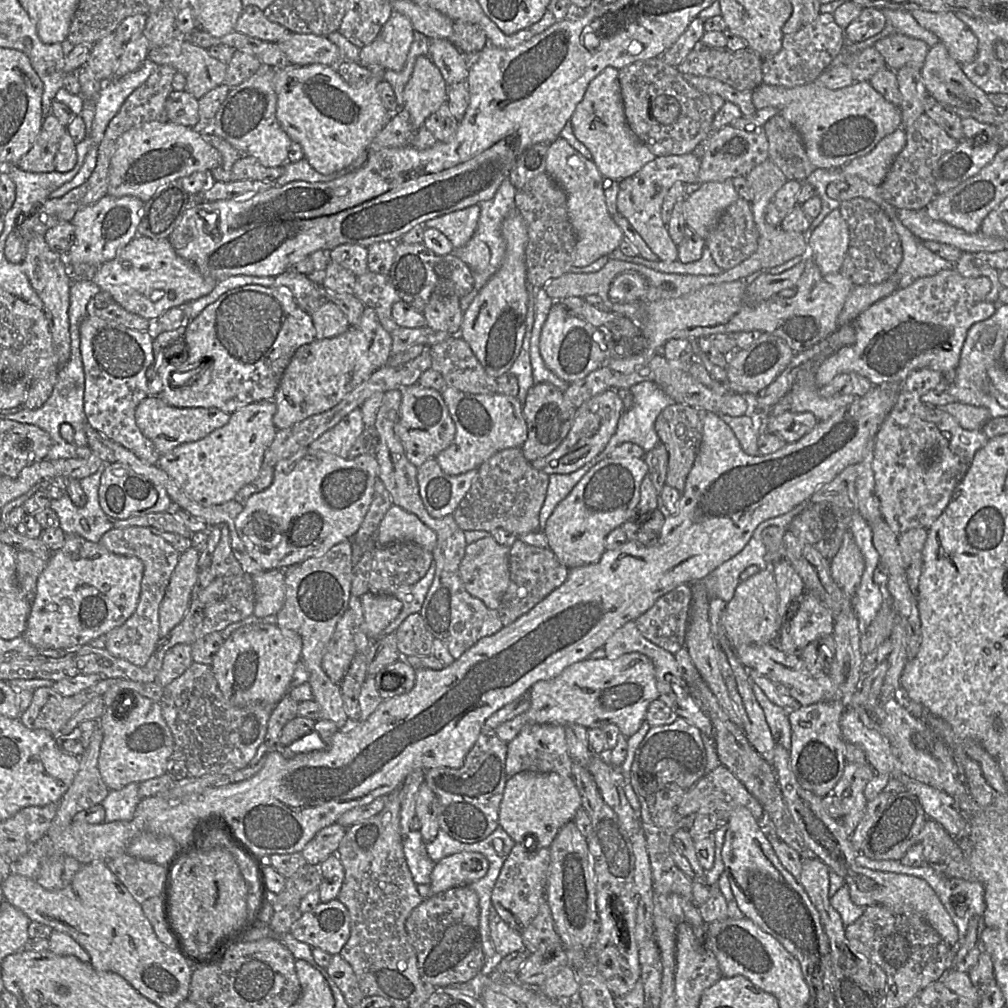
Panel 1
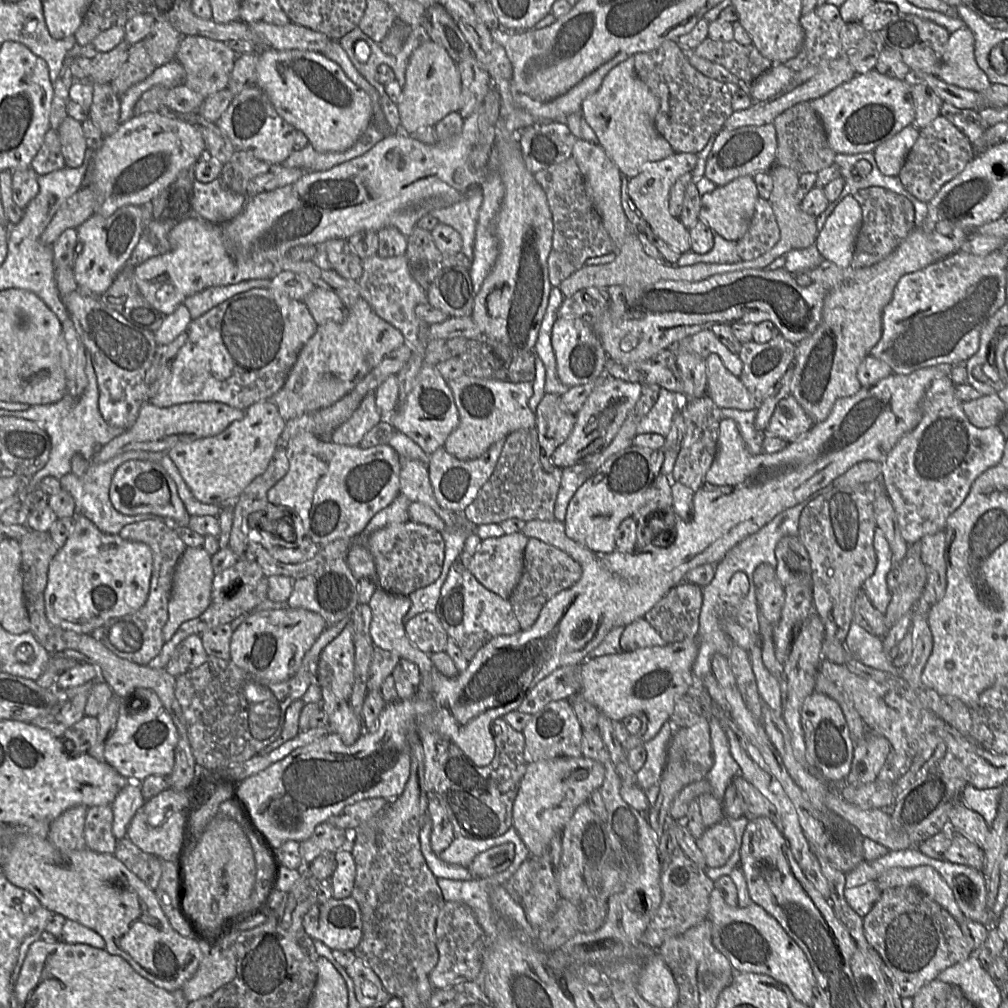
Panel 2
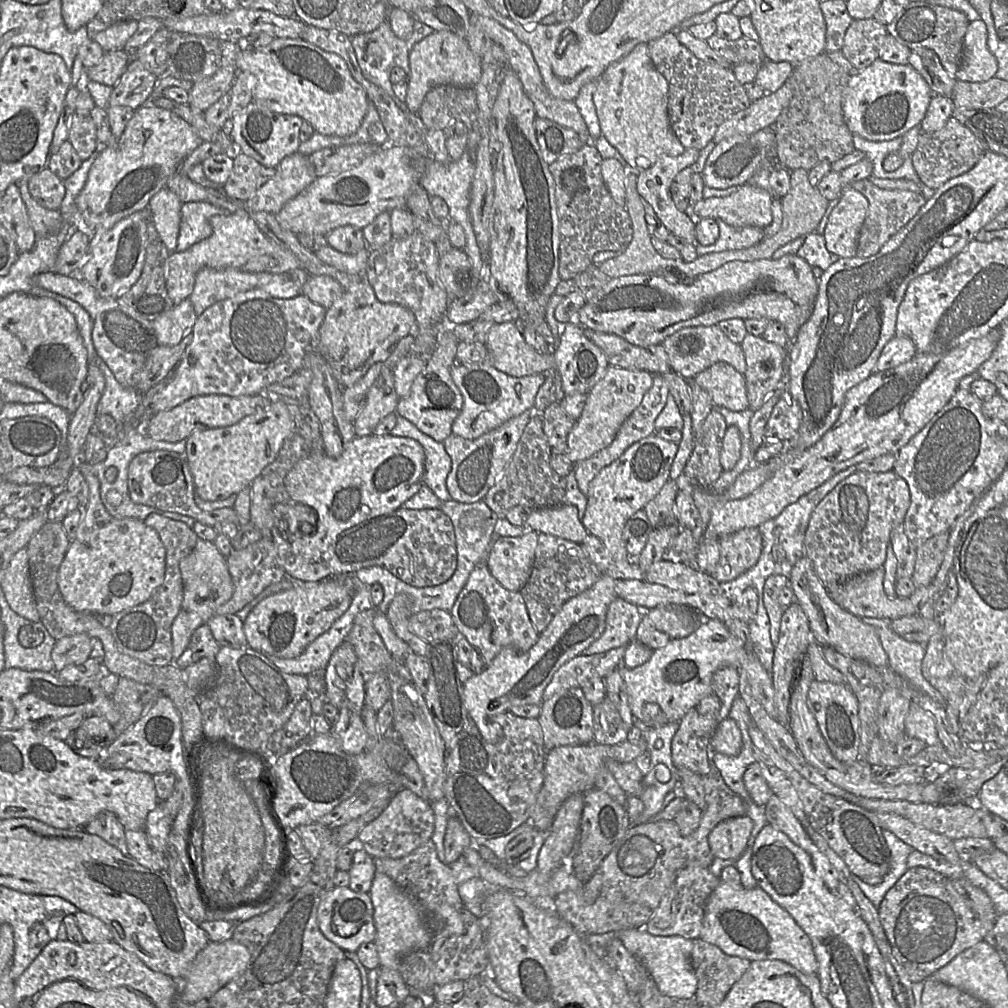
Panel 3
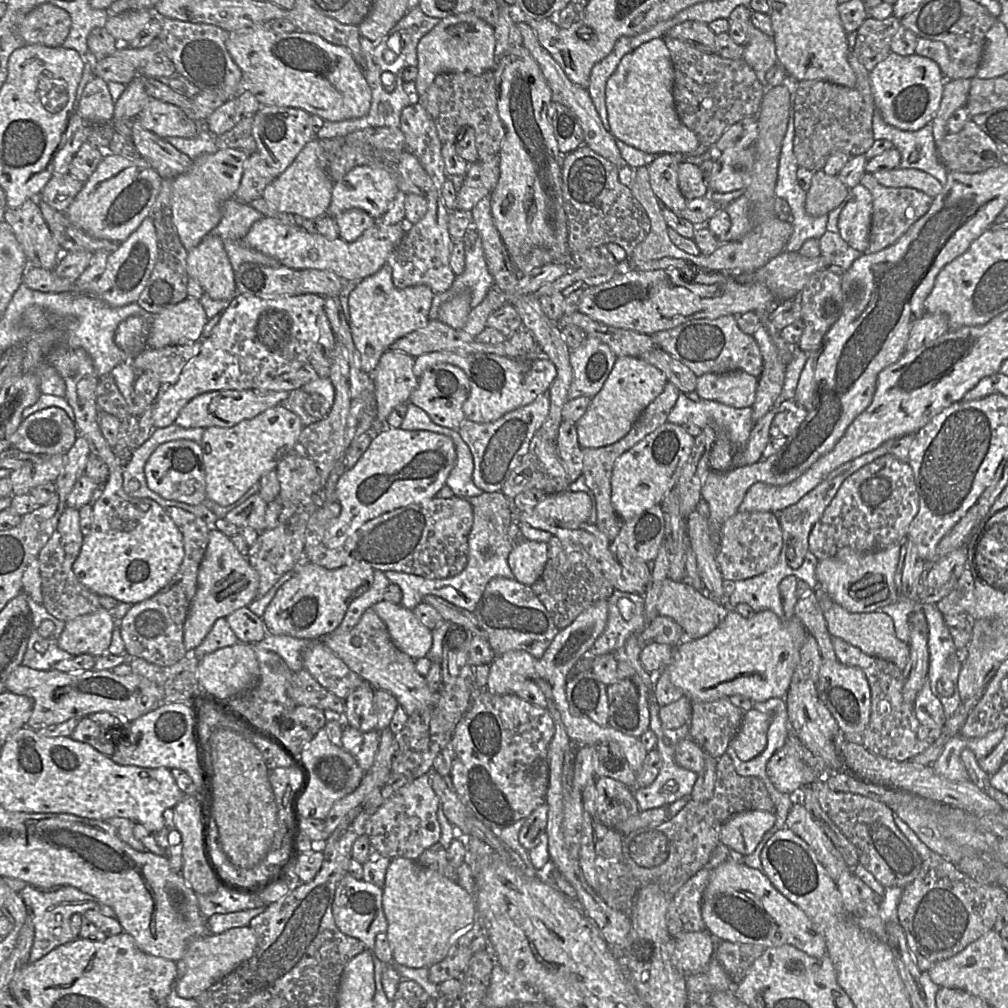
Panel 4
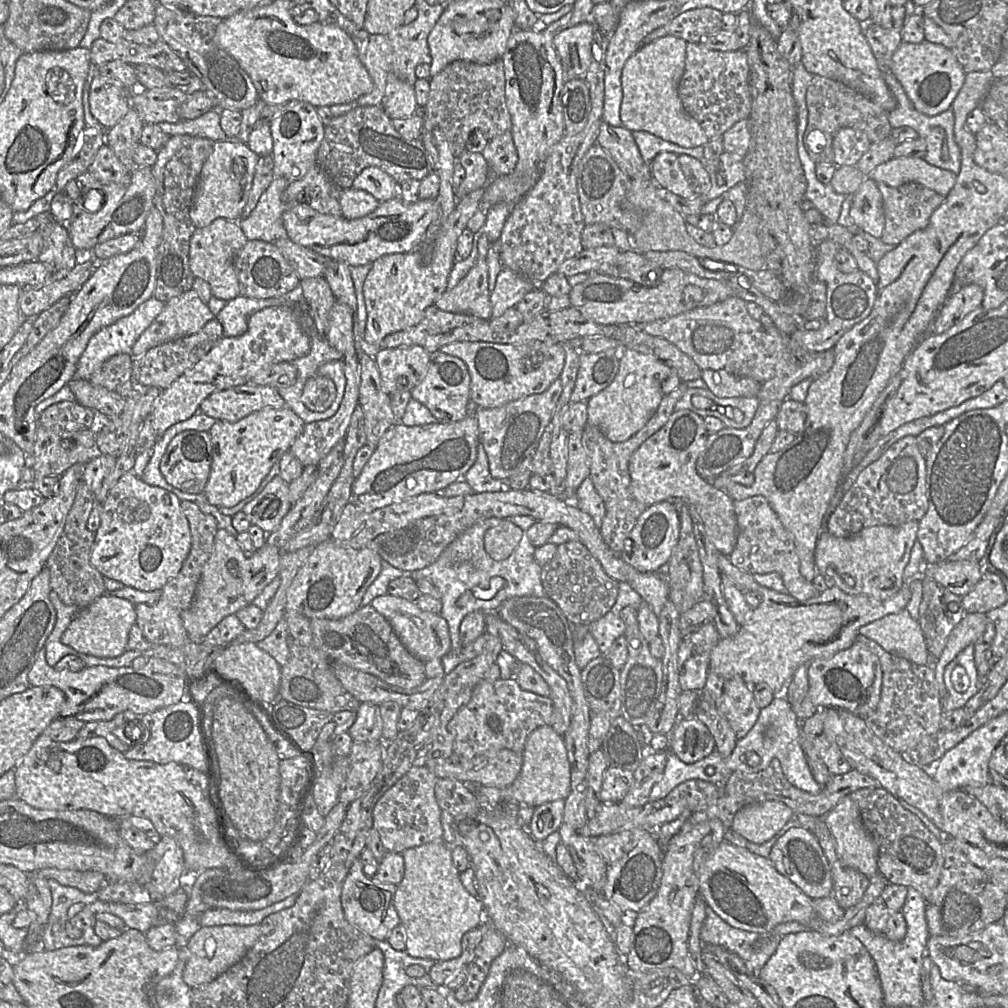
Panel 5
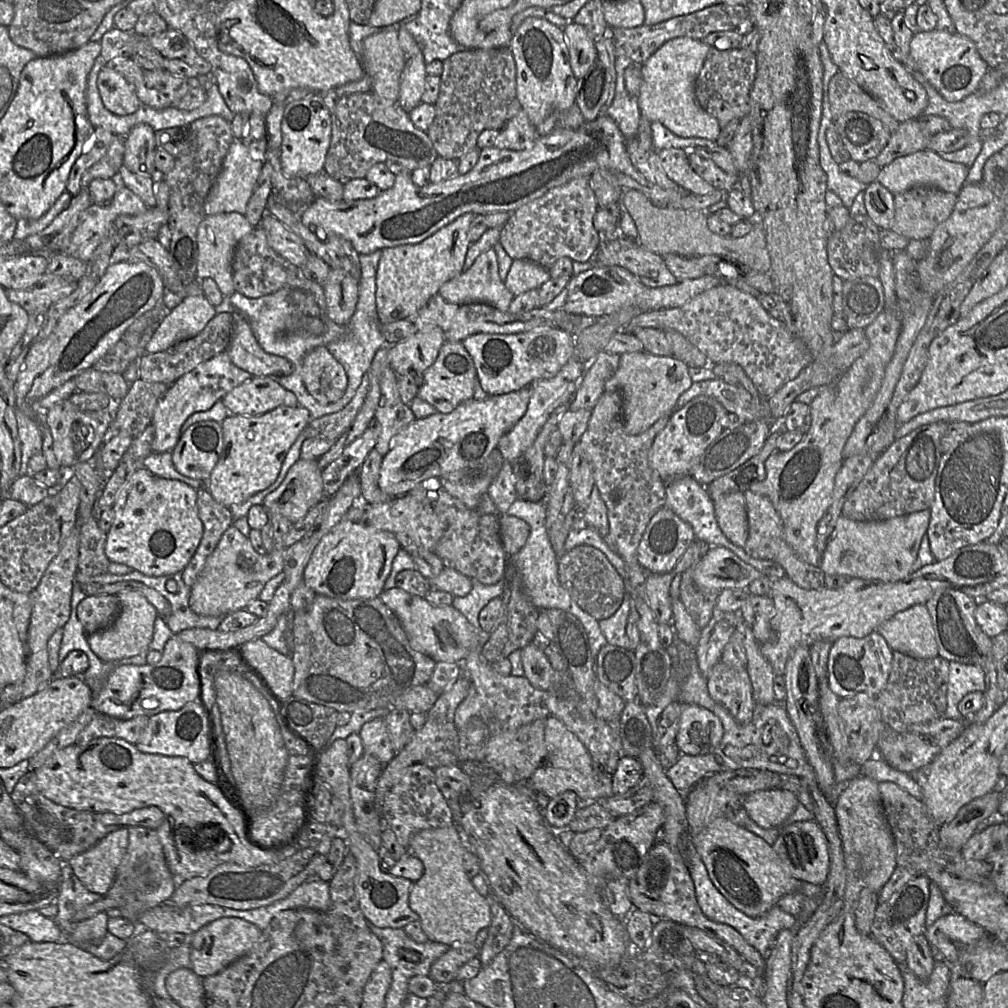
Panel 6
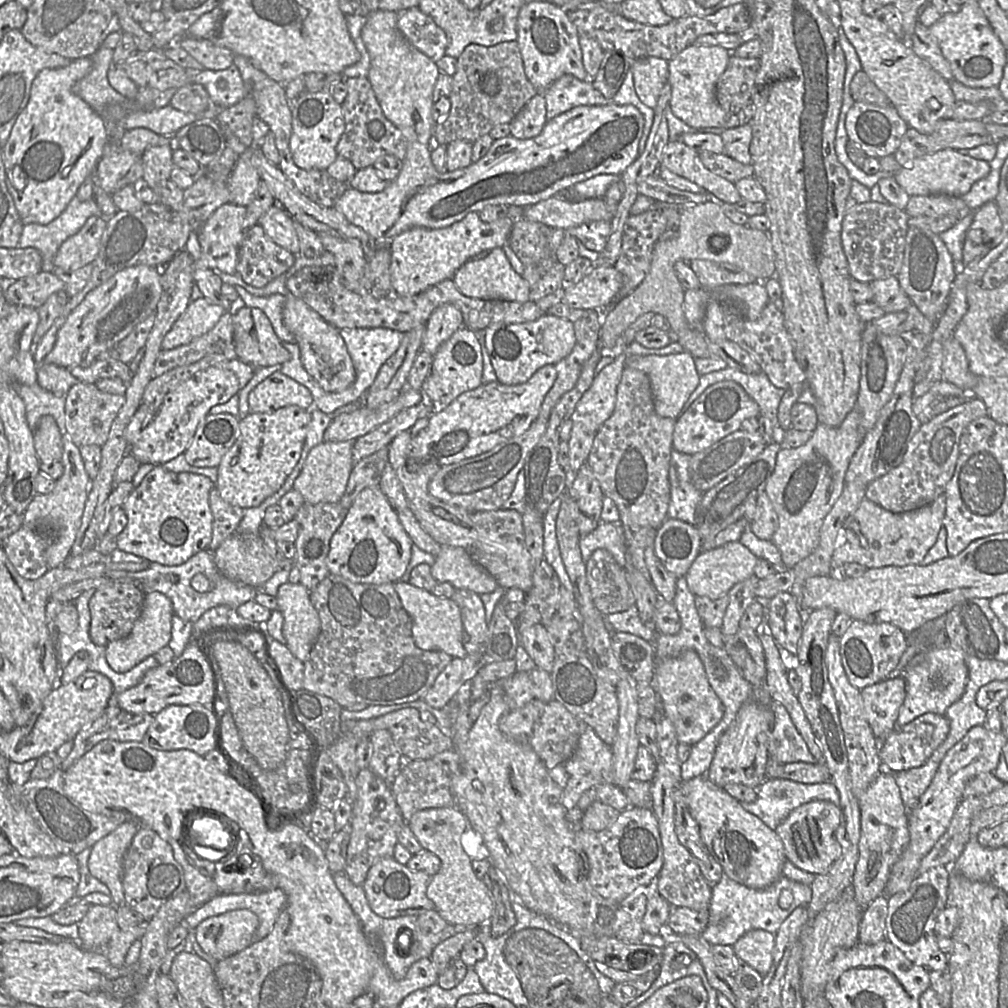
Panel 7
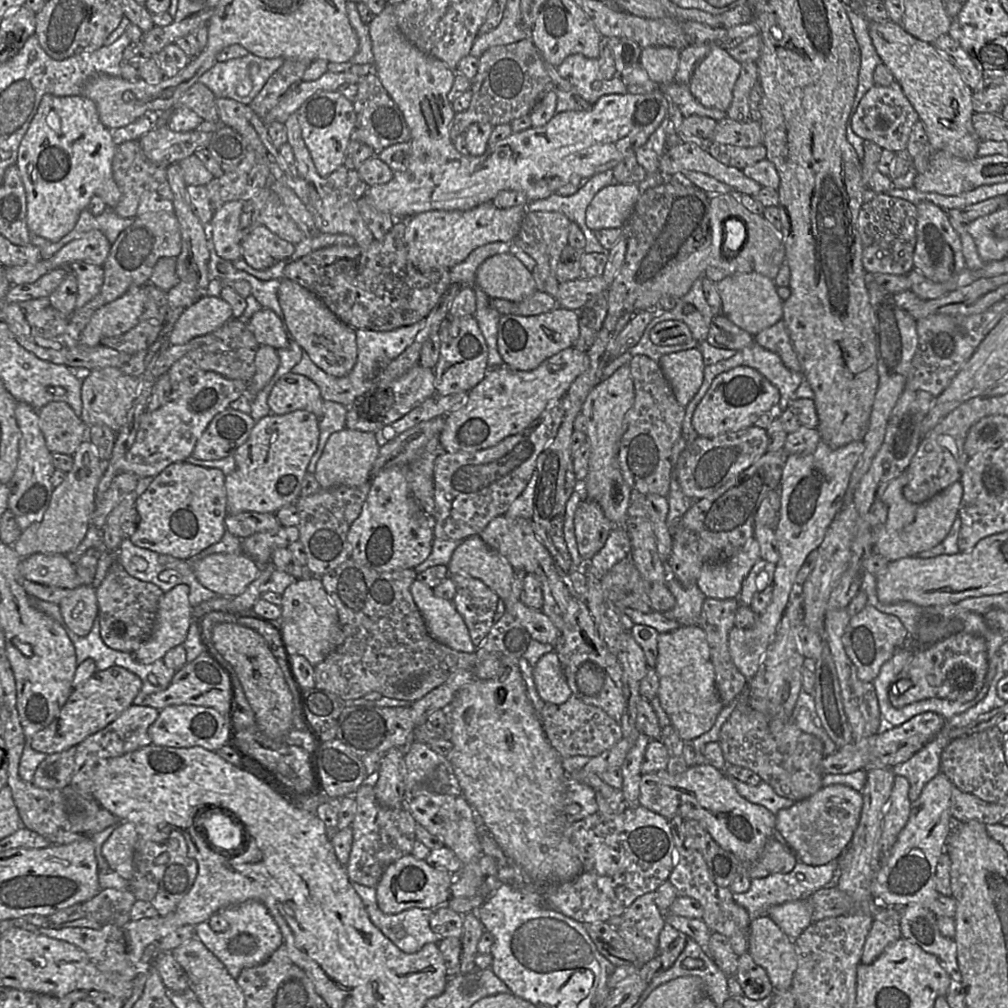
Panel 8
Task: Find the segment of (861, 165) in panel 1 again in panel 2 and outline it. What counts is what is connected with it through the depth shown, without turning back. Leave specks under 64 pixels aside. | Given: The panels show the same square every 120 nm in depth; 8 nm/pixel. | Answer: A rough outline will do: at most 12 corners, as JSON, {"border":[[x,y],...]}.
{"border":[[909,124],[872,150],[882,174],[898,175],[919,136]]}

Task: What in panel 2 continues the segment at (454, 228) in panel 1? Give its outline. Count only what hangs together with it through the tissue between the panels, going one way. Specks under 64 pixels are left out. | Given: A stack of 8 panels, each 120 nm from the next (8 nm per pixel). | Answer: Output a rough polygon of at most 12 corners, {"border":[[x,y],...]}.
{"border":[[482,186],[463,200],[434,210],[441,223],[463,239],[463,253],[474,260]]}

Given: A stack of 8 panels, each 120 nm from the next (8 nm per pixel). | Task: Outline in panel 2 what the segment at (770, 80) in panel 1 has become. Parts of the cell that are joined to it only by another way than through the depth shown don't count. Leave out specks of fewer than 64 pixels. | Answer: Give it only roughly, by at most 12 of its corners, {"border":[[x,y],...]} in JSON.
{"border":[[824,3],[801,16],[804,40],[783,64],[798,72],[840,54],[846,24]]}

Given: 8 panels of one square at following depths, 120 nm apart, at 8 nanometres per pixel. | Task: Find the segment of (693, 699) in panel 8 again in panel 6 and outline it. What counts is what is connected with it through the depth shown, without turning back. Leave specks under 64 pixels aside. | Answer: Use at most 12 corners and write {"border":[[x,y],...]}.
{"border":[[682,704],[675,743],[704,755],[721,741],[712,711]]}

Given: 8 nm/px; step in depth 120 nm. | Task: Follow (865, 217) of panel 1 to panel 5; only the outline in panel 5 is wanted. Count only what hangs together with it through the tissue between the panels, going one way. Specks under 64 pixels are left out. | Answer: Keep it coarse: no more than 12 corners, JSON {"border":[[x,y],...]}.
{"border":[[919,184],[882,195],[880,239],[896,246],[922,230],[945,196]]}

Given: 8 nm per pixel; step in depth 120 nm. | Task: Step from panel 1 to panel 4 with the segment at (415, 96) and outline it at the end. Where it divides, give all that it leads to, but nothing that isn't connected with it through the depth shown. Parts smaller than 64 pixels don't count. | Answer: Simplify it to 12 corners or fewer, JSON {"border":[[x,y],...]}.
{"border":[[443,18],[417,45],[422,96],[444,72],[495,67],[494,27]]}

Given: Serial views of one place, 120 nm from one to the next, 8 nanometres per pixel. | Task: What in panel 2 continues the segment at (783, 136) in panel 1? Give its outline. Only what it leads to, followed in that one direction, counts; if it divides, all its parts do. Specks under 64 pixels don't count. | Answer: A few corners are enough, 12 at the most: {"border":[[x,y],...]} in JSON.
{"border":[[810,101],[773,121],[776,164],[798,174],[834,163]]}

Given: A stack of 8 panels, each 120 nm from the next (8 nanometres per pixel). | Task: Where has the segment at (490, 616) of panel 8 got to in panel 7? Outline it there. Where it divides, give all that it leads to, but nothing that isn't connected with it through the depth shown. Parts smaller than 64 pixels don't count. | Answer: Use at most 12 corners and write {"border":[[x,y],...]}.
{"border":[[455,589],[467,655],[479,648],[488,627],[479,594]]}

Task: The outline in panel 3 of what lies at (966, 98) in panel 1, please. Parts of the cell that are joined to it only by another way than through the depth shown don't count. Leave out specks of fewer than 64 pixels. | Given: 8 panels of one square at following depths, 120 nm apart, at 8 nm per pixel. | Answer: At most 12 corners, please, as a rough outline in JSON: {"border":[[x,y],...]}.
{"border":[[971,21],[964,36],[957,81],[995,77],[997,59],[985,22]]}

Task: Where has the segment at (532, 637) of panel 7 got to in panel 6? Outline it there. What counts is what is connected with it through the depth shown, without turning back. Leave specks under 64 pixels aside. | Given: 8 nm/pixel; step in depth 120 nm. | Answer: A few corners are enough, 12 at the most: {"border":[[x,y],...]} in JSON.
{"border":[[538,642],[521,649],[524,675],[548,690],[553,669]]}

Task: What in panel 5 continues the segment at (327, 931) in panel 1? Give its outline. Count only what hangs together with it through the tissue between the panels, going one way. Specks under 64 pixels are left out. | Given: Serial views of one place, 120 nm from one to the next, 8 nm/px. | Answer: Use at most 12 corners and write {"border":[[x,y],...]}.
{"border":[[359,857],[342,886],[346,920],[375,940],[400,924],[397,886],[367,877]]}

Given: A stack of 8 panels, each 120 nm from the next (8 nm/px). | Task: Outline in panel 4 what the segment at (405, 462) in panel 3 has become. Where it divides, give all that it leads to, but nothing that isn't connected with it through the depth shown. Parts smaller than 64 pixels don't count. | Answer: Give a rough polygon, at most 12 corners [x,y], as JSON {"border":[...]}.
{"border":[[385,428],[336,485],[324,532],[430,499],[457,461],[444,434]]}

